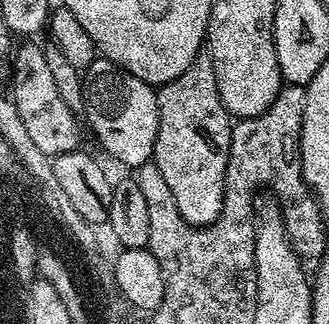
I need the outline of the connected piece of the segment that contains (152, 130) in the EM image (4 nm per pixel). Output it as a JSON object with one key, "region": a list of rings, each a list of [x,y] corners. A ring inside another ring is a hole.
{"region":[[[95,59],[84,79],[84,119],[89,134],[91,131],[98,138],[99,145],[116,162],[131,169],[151,162],[158,132],[158,97],[151,84],[108,59]]]}

